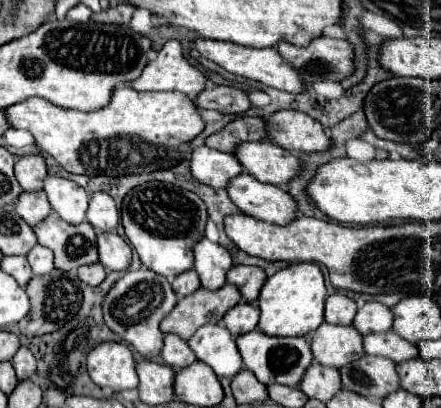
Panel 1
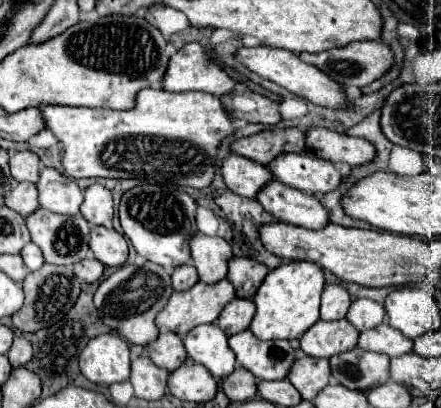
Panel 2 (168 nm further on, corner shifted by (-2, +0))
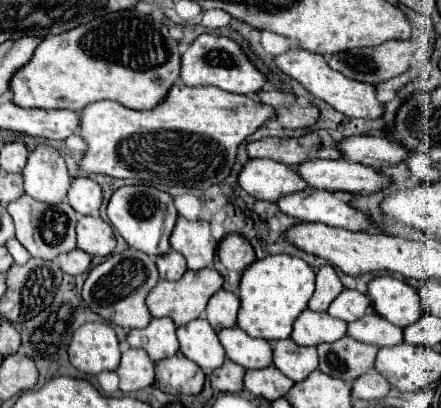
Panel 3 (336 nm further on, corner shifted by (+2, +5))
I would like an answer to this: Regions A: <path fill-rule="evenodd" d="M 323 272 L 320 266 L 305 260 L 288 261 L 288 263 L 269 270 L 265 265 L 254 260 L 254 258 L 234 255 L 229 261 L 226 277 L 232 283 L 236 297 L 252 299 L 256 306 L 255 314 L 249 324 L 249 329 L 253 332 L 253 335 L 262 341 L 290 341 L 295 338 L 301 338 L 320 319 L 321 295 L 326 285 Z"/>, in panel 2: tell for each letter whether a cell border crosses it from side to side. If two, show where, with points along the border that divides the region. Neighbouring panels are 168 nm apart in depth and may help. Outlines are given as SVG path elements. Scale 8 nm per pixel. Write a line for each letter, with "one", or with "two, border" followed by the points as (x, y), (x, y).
A: two, border (269, 270), (251, 296), (252, 298)

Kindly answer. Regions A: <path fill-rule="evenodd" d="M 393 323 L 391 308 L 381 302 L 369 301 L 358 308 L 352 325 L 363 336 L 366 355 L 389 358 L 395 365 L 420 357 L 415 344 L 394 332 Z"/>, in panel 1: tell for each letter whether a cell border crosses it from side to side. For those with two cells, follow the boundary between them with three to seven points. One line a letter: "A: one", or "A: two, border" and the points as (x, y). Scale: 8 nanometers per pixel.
A: two, border (392, 329), (368, 333), (363, 337)

